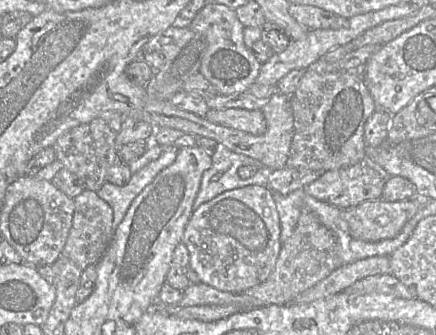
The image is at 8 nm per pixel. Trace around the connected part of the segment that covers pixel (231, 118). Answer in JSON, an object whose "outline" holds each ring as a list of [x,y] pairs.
{"outline":[[[209,109],[204,118],[211,123],[244,131],[255,136],[263,135],[267,129],[266,119],[262,110]]]}

